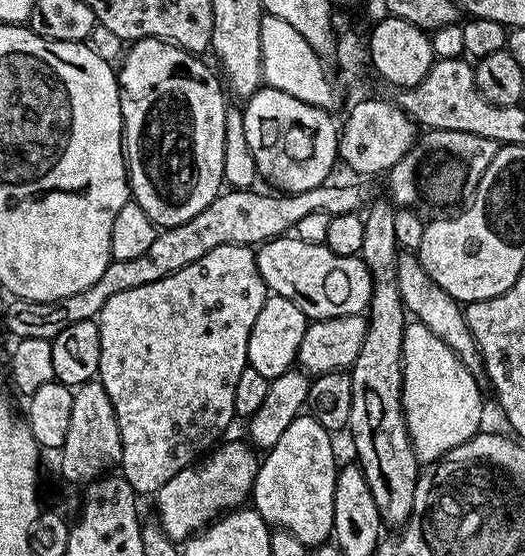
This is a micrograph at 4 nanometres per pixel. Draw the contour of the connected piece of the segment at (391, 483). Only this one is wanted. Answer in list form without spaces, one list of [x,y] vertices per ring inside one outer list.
[[[386,196],[376,198],[364,215],[364,240],[359,256],[369,269],[373,280],[368,306],[365,341],[353,364],[352,403],[347,432],[358,458],[357,464],[376,499],[376,511],[390,527],[401,527],[412,515],[420,462],[414,453],[414,444],[407,431],[402,411],[402,347],[406,326],[405,306],[400,299],[399,281],[396,279],[400,246],[396,239],[394,203]]]

